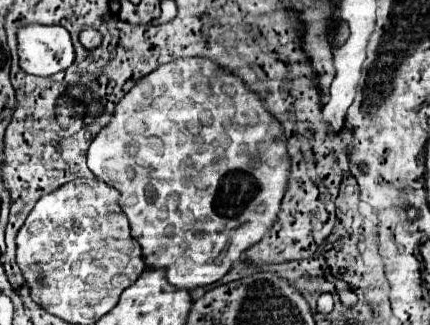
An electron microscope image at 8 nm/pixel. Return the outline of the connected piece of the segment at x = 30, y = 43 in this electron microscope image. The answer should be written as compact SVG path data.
M39 23L19 27L17 53L21 69L41 77L49 77L67 69L75 59L69 31L57 25Z

